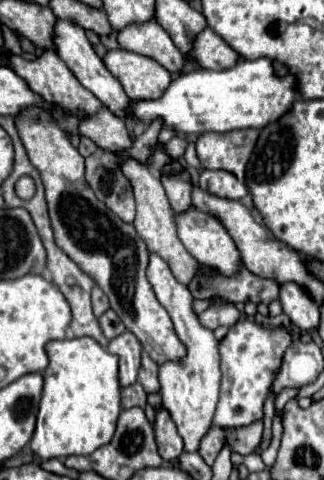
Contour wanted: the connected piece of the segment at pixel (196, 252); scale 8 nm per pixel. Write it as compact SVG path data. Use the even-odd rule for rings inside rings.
M190 205L184 213L174 213L174 221L176 221L176 231L178 231L180 241L184 243L188 253L198 263L210 263L210 267L218 267L218 271L226 271L226 275L230 275L230 271L234 271L234 267L238 267L240 253L218 217L198 211L194 205Z

